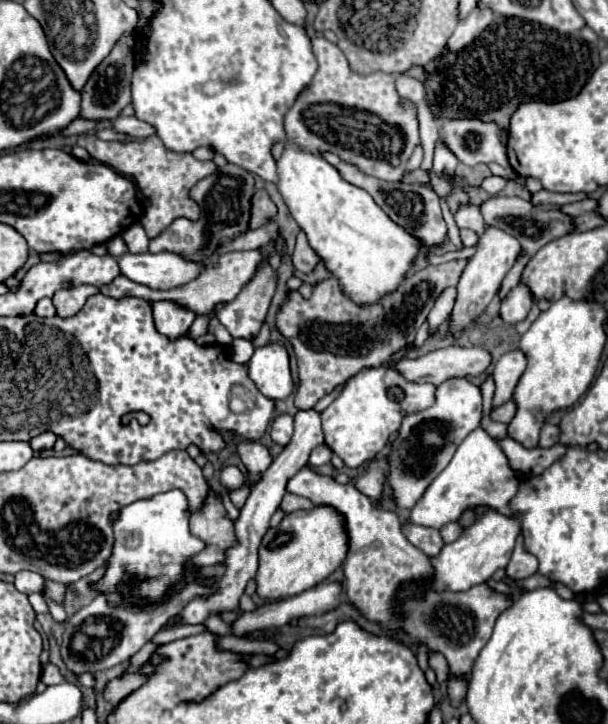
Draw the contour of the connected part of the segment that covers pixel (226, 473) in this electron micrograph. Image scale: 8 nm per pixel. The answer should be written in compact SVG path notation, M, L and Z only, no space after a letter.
M225 466L225 468L221 470L221 482L223 482L225 486L229 486L231 490L233 490L233 488L239 488L239 486L243 484L243 480L245 480L243 472L241 472L239 468L235 468L235 466Z

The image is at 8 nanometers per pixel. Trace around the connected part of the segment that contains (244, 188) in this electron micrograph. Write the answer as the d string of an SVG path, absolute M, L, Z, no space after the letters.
M227 164L223 168L217 168L215 174L203 178L191 188L191 198L201 206L201 218L197 222L191 222L187 218L177 218L161 236L153 238L149 244L149 252L177 252L185 258L209 264L215 258L217 244L223 238L235 238L243 232L247 232L247 220L249 220L249 200L255 192L253 186L253 174L247 170Z

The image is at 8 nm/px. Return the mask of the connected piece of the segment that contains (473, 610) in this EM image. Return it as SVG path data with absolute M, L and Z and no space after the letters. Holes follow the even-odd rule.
M301 468L287 480L285 490L305 496L315 504L329 504L345 516L349 534L349 552L343 564L347 602L369 622L375 622L389 632L401 632L409 644L425 646L429 654L443 654L449 674L467 674L469 682L475 658L487 644L487 638L491 638L495 618L499 618L513 600L507 598L507 594L493 590L489 584L471 586L471 590L465 592L435 590L435 568L427 554L407 542L401 532L399 516L391 510L377 508L365 494L355 490L353 484L337 484L331 476ZM405 584L419 584L423 586L423 592L397 602L397 594Z

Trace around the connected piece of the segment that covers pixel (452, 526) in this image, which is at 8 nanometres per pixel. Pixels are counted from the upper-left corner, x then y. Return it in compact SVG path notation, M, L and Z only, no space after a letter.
M452 522L443 526L440 534L445 543L451 543L461 536L462 531L463 528L457 522Z

